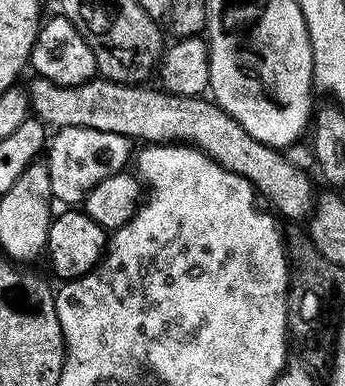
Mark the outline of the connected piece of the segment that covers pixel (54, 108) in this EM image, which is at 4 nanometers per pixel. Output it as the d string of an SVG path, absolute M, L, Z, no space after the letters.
M38 76L27 84L32 113L44 125L53 128L97 128L97 132L117 132L139 144L182 144L194 146L208 154L214 162L229 172L249 180L256 191L268 202L276 215L288 218L291 224L303 224L315 210L317 189L303 170L298 170L282 149L253 140L229 112L206 97L186 98L169 94L151 84L110 82L96 76L85 84L61 86Z

